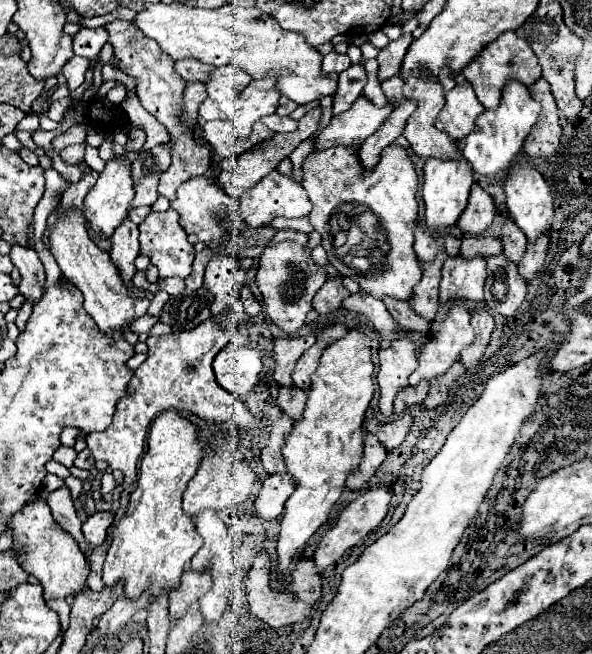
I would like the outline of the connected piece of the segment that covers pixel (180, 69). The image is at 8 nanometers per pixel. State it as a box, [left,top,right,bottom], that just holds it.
[176,60,214,82]

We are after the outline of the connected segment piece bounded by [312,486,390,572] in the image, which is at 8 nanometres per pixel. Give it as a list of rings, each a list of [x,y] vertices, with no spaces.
[[[376,486],[372,490],[368,490],[364,496],[358,496],[352,504],[348,504],[344,508],[344,512],[340,514],[338,522],[332,526],[332,530],[322,538],[320,546],[314,552],[314,564],[320,572],[324,572],[326,568],[334,566],[338,558],[344,556],[344,552],[352,546],[356,546],[360,540],[364,540],[376,526],[380,526],[380,522],[384,520],[386,512],[388,512],[388,504],[390,504],[390,490],[386,486]]]

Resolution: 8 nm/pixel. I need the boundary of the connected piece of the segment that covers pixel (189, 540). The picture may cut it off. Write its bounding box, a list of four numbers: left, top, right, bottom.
[102,412,202,602]

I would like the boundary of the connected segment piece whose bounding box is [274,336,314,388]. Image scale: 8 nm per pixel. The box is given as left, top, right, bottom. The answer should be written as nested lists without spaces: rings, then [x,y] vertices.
[[[294,336],[294,338],[278,338],[274,340],[274,380],[280,386],[294,386],[292,372],[296,368],[296,360],[314,344],[314,336]]]

